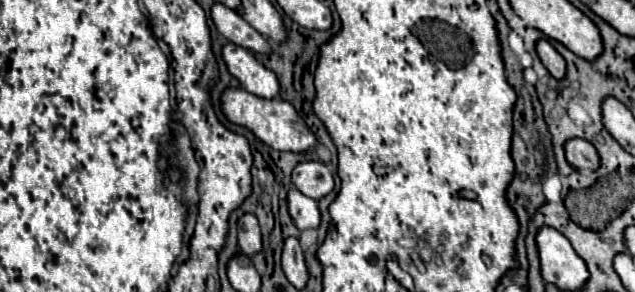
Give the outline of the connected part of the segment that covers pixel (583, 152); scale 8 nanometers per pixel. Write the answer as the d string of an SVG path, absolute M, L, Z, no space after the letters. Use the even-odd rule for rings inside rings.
M573 138L565 142L565 158L575 168L595 170L599 166L597 150L587 140L581 140L581 138Z

